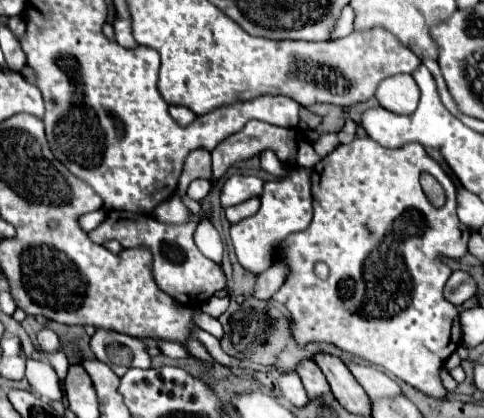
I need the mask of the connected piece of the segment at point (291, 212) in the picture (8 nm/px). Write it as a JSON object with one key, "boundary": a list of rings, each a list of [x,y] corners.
{"boundary":[[[292,169],[284,179],[264,183],[262,205],[256,215],[246,217],[230,227],[230,237],[236,249],[236,257],[242,267],[254,275],[266,271],[272,265],[272,251],[290,233],[304,231],[312,221],[312,195],[310,195],[310,171]]]}

